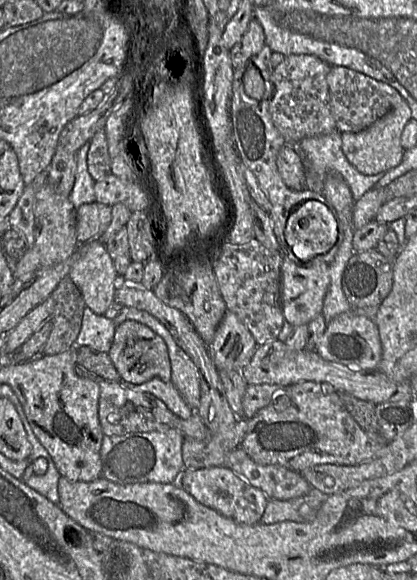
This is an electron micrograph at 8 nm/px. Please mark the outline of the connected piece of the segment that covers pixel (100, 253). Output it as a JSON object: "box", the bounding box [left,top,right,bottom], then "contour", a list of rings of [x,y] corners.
{"box":[68,239,122,315],"contour":[[[98,239],[80,244],[78,257],[71,266],[68,276],[80,290],[86,306],[97,315],[105,315],[110,306],[114,304],[116,287],[122,279],[115,270],[105,243]]]}

